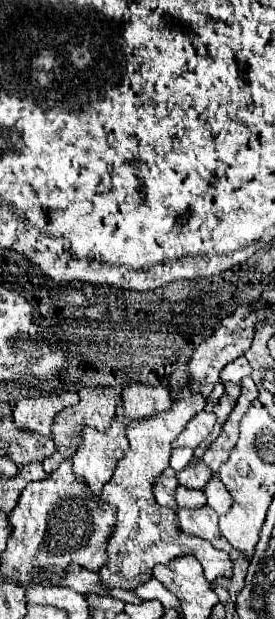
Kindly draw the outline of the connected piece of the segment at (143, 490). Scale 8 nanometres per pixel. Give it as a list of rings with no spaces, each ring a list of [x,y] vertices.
[[[186,365],[178,367],[170,375],[170,391],[172,391],[172,407],[166,413],[158,413],[152,417],[144,417],[140,421],[132,421],[126,429],[126,437],[130,441],[128,451],[118,461],[112,479],[102,487],[102,501],[116,507],[116,529],[108,543],[108,563],[100,569],[102,585],[108,589],[136,589],[138,585],[146,583],[152,577],[152,567],[158,563],[172,561],[178,555],[194,555],[206,579],[212,583],[214,577],[230,577],[232,575],[232,561],[226,551],[212,547],[206,539],[184,535],[178,527],[178,517],[174,509],[162,507],[154,501],[152,485],[154,477],[168,467],[168,459],[172,453],[172,441],[182,433],[186,421],[204,409],[204,397],[200,393],[192,393],[188,389],[188,373]]]

